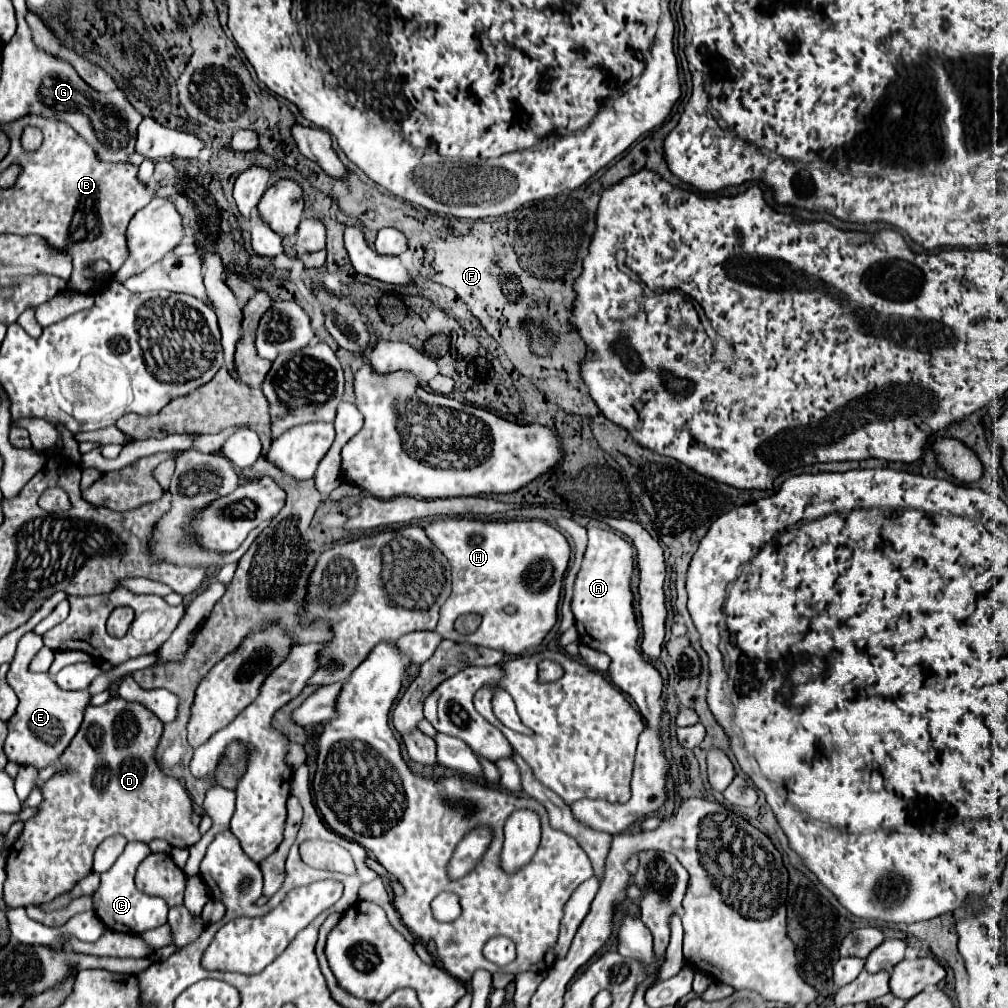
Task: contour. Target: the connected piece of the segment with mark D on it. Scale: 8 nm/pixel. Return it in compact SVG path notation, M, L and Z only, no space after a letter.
M113 697L109 699L105 705L89 705L85 709L85 719L83 719L83 725L79 729L79 733L75 735L75 739L71 741L67 753L63 753L61 757L61 765L67 767L65 773L61 775L55 775L53 779L45 781L41 785L41 791L43 791L43 797L45 801L39 805L39 813L25 821L25 829L23 833L19 835L19 839L15 841L15 845L11 845L9 849L9 857L7 857L7 879L5 879L5 887L3 887L3 901L9 909L17 909L17 907L27 907L27 905L45 905L45 903L51 903L53 899L69 893L81 879L85 879L91 871L93 871L93 853L95 849L107 839L107 837L113 837L113 835L123 835L127 841L141 841L141 843L151 843L153 839L165 839L171 847L191 847L195 845L199 839L201 839L201 833L197 829L197 825L193 825L191 821L191 813L193 813L193 803L191 803L191 797L189 793L185 791L185 787L175 779L175 777L167 777L157 761L155 761L155 753L157 753L157 747L159 747L159 739L163 735L163 723L143 705L143 703L133 703L133 701L125 701L121 697Z

